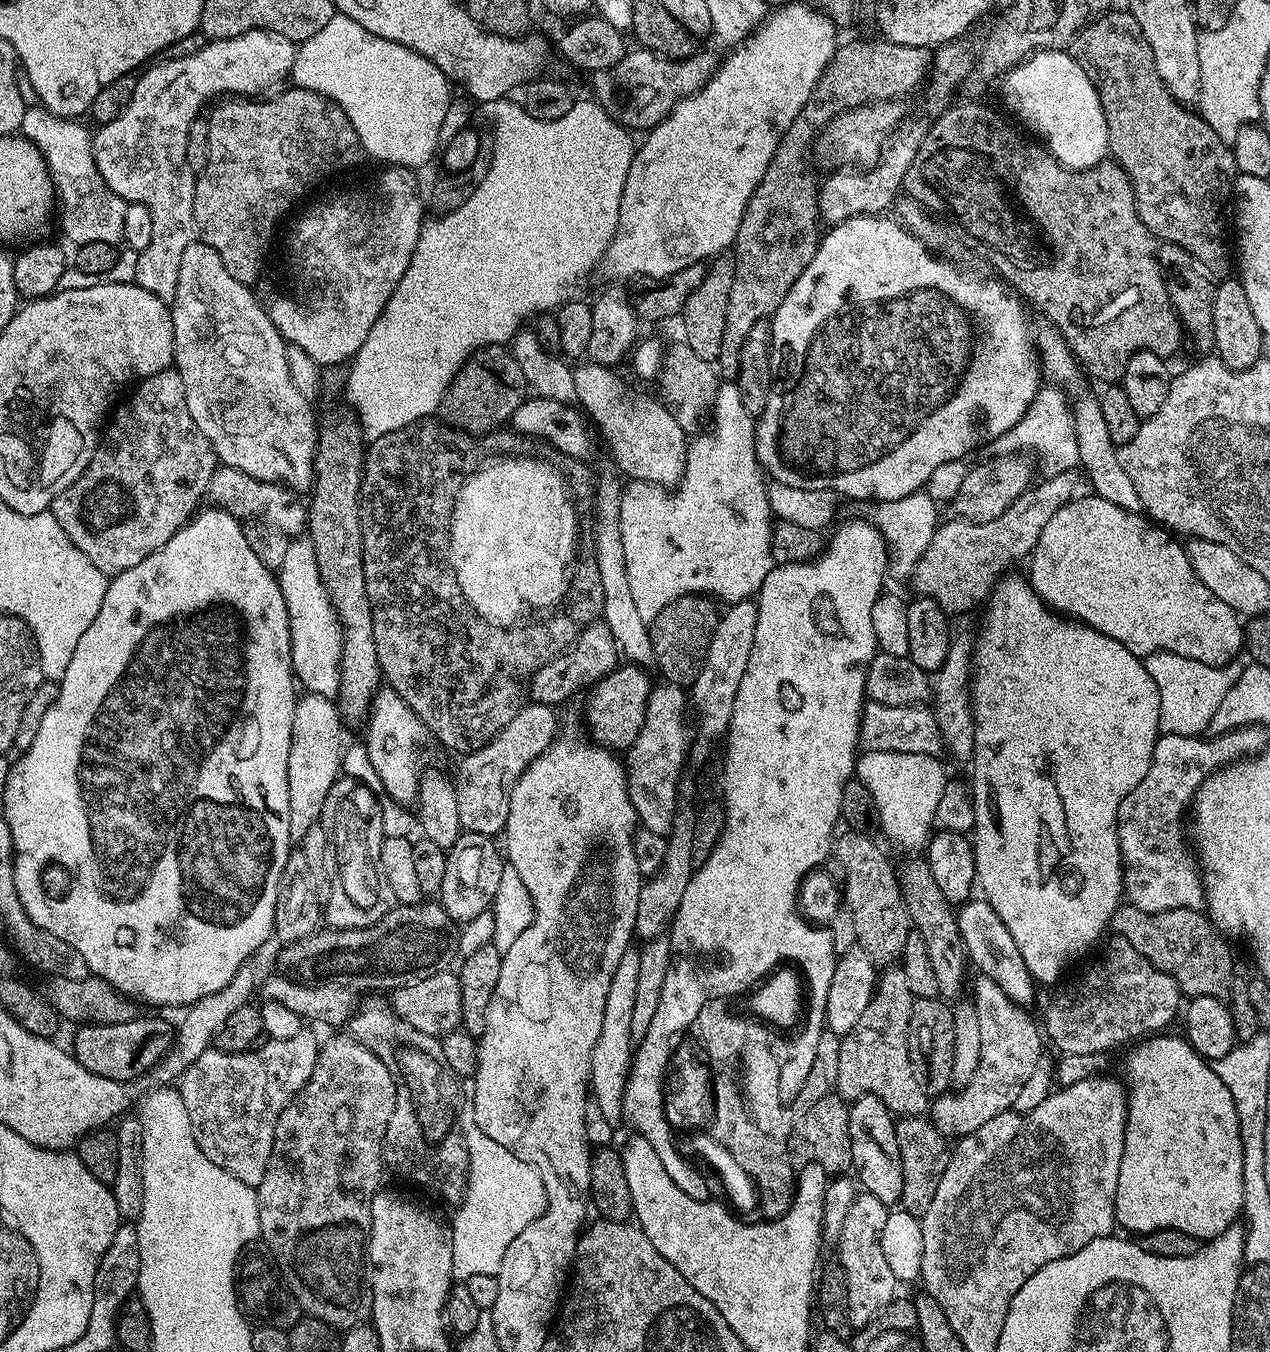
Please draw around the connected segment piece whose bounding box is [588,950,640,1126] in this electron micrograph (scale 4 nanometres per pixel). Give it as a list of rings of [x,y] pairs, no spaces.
[[[629,950],[622,962],[618,962],[618,970],[614,970],[614,978],[610,982],[610,994],[606,994],[606,1008],[602,1010],[602,1034],[598,1034],[598,1042],[594,1042],[594,1054],[590,1058],[590,1095],[598,1100],[603,1117],[613,1126],[624,1120],[624,1090],[634,1051],[630,1021],[634,1011],[634,994],[638,987],[639,961],[639,951]]]

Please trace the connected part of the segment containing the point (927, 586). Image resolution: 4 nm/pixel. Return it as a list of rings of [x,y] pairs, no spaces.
[[[1075,470],[1041,479],[990,522],[973,524],[970,520],[948,518],[937,527],[934,538],[930,538],[930,546],[926,546],[926,554],[922,554],[912,572],[910,584],[917,588],[919,595],[933,600],[949,614],[964,612],[971,604],[981,605],[987,601],[996,581],[1011,569],[1008,567],[1031,553],[1042,534],[1042,526],[1054,518],[1058,509],[1089,492],[1085,477]]]

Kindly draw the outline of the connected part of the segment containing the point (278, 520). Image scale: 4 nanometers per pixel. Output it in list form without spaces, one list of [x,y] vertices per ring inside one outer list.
[[[221,467],[217,475],[210,478],[207,499],[217,508],[222,508],[241,522],[263,522],[280,530],[289,538],[296,538],[305,531],[308,522],[308,509],[305,501],[291,488],[283,484],[271,484],[254,478],[237,468]]]

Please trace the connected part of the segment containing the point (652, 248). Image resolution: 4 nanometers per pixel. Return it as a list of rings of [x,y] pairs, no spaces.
[[[811,3],[788,4],[785,8],[780,8],[771,13],[764,23],[756,29],[752,35],[746,37],[741,44],[735,45],[728,57],[719,61],[719,68],[709,78],[704,86],[692,96],[681,100],[675,110],[663,120],[661,124],[656,124],[647,133],[648,136],[643,141],[639,141],[634,158],[630,162],[630,174],[626,174],[626,186],[622,190],[622,202],[620,203],[620,213],[618,214],[618,226],[616,227],[616,237],[610,242],[610,246],[604,251],[602,261],[602,272],[604,272],[616,282],[631,282],[642,276],[659,276],[661,278],[674,274],[691,264],[711,261],[713,258],[727,253],[735,245],[738,226],[742,226],[742,214],[754,194],[754,190],[762,182],[766,170],[776,153],[778,142],[782,134],[798,118],[806,98],[814,90],[818,78],[826,70],[826,66],[831,62],[832,55],[838,47],[836,32],[837,24],[818,8],[813,8]]]

